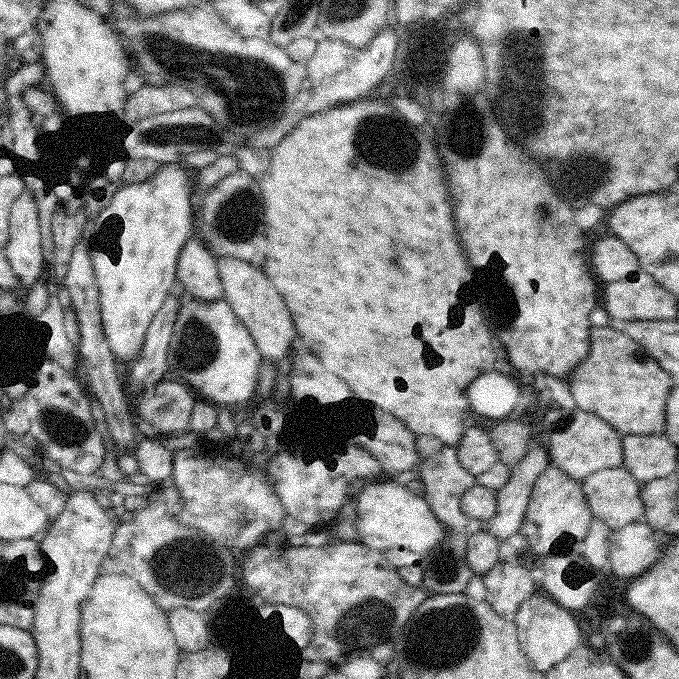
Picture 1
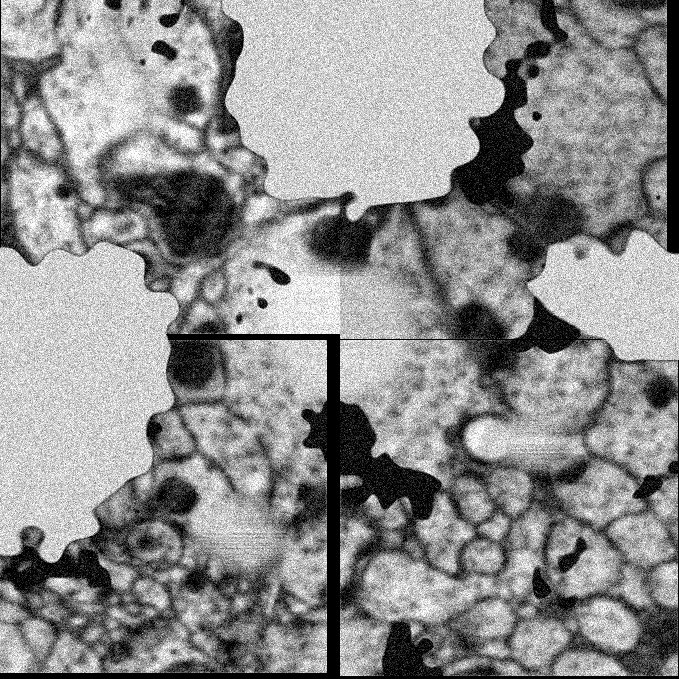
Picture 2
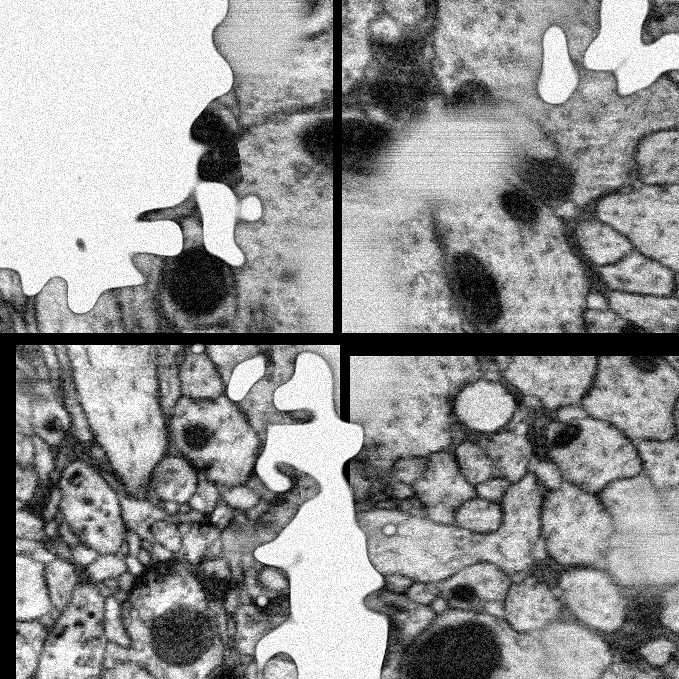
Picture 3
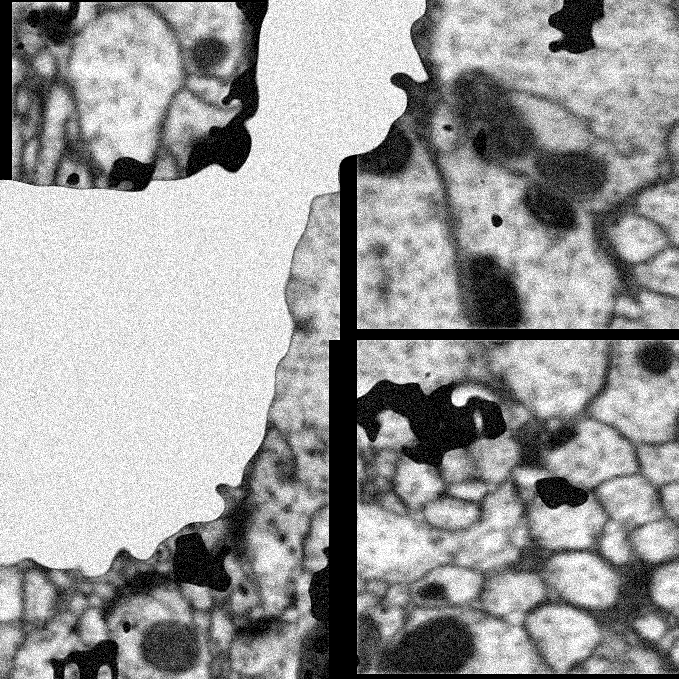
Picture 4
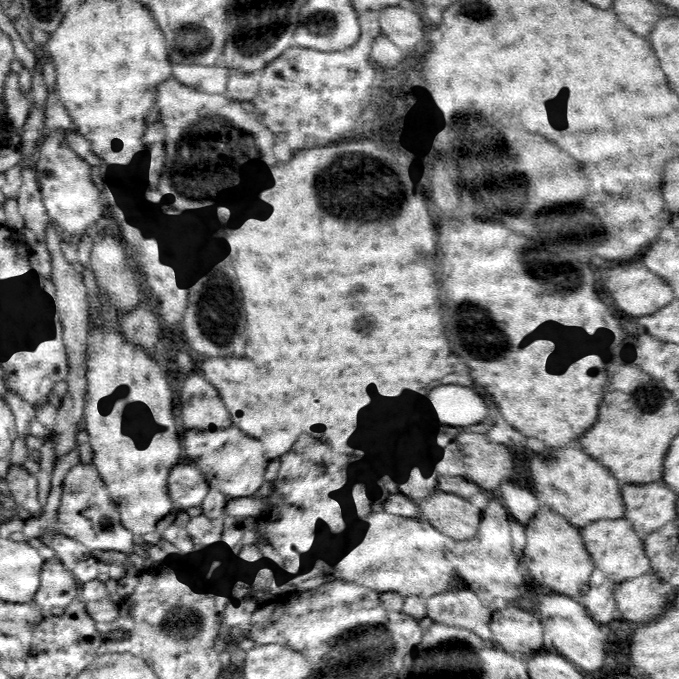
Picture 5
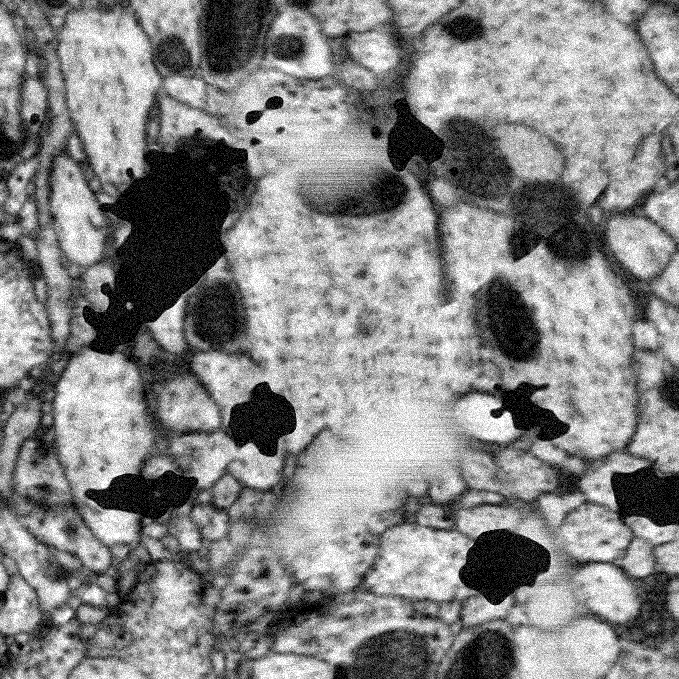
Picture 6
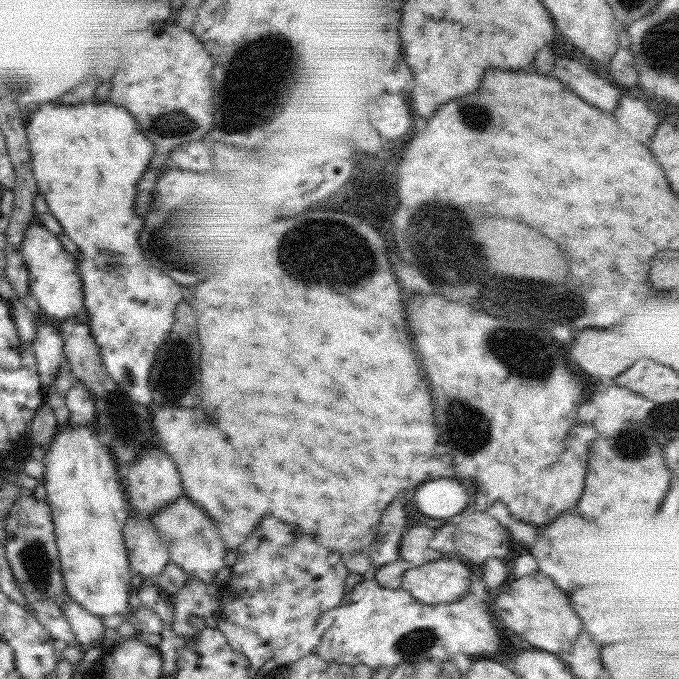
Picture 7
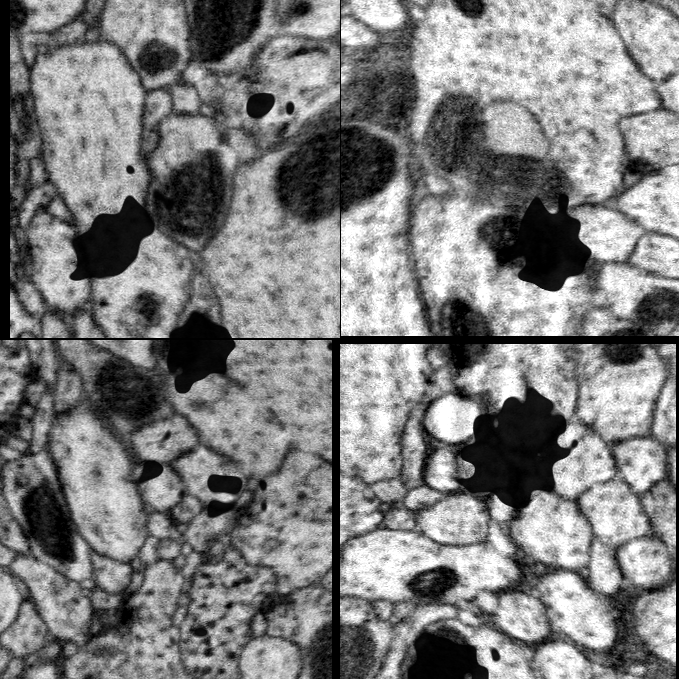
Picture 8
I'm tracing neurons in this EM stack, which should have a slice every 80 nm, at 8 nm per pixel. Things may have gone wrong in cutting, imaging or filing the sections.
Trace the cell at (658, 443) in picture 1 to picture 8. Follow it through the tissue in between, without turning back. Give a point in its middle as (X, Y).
(638, 463)

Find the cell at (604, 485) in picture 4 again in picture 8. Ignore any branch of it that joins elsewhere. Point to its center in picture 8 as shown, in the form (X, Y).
(614, 512)

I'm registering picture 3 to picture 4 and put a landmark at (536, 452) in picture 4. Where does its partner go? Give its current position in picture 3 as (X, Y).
(553, 452)

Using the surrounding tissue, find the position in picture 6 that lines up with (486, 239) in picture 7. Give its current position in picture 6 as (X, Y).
(508, 153)

